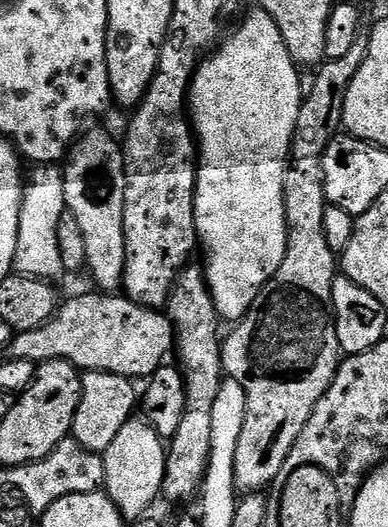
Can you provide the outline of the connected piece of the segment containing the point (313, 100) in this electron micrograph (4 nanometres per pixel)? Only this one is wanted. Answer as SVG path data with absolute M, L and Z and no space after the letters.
M361 34L358 42L354 42L353 48L344 57L325 60L315 69L316 77L312 80L312 89L309 92L307 89L300 101L292 151L288 166L284 169L288 249L282 258L282 266L278 266L248 313L241 320L235 321L233 328L236 329L229 336L227 333L222 340L222 362L227 379L246 390L246 422L242 426L242 435L238 438L238 450L234 450L236 487L244 494L263 493L269 486L276 484L276 476L282 470L298 434L302 434L302 426L306 426L314 406L318 406L322 394L326 394L336 371L340 369L342 353L332 314L332 291L338 275L338 256L330 250L330 242L326 242L326 226L323 224L330 205L324 189L322 158L330 142L341 131L346 90L350 90L350 82L354 82L354 74L358 74L358 66L362 66L367 49L367 35Z

